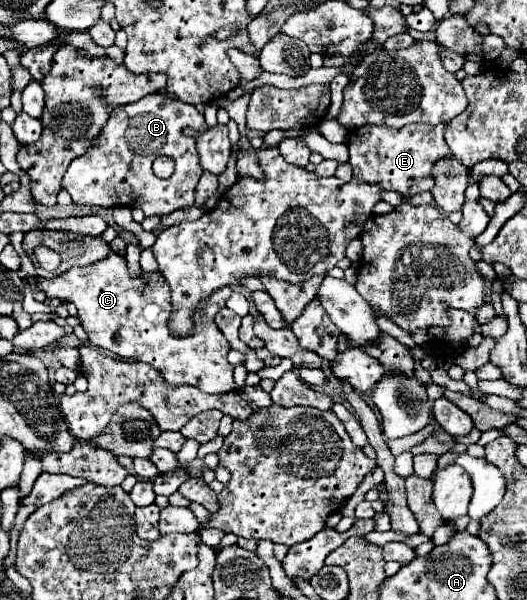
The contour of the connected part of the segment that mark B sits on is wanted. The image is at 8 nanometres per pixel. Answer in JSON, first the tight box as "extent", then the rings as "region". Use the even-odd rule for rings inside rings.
{"extent":[62,94,204,216],"region":[[[148,94],[148,100],[114,106],[92,146],[70,162],[62,186],[76,204],[140,208],[146,216],[166,216],[174,210],[194,206],[194,190],[202,168],[194,138],[186,136],[184,130],[200,130],[204,124],[204,116],[194,106],[170,94]],[[158,156],[170,156],[176,162],[176,170],[168,180],[152,172],[152,162]]]}

